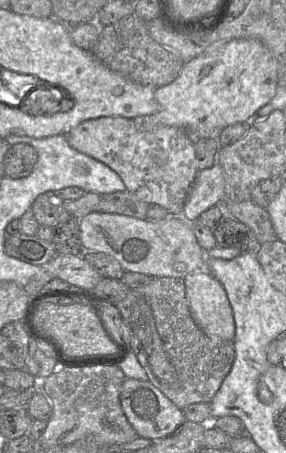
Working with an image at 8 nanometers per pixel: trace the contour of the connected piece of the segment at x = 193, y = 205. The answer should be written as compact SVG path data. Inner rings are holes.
M219 163L200 170L181 211L183 220L195 221L210 207L225 201L225 178Z

